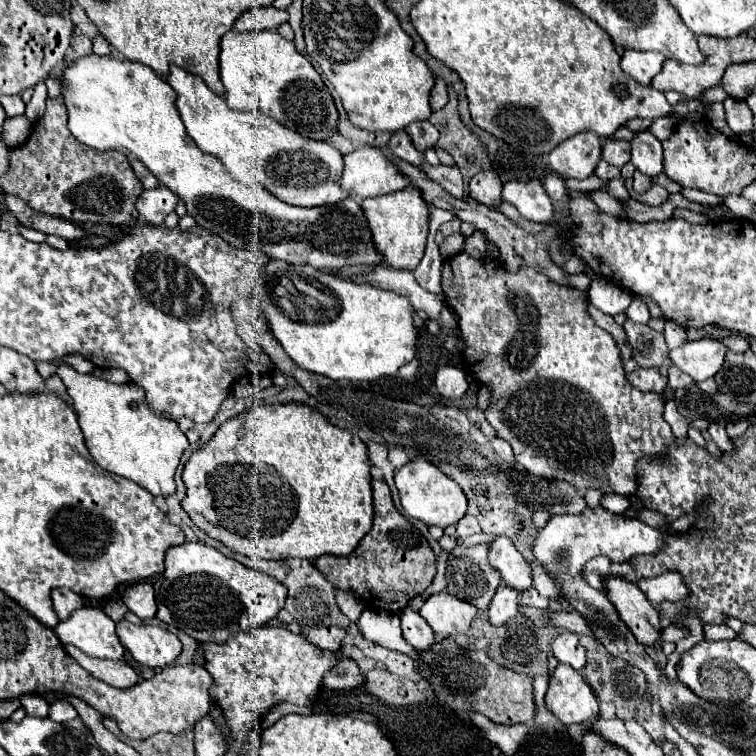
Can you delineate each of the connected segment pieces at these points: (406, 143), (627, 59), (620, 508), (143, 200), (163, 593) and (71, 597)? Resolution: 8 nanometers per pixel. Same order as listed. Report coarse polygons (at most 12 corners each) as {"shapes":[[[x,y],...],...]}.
{"shapes":[[[394,132],[388,148],[404,162],[420,166],[422,154],[406,132]],[[624,50],[620,66],[638,82],[662,70],[658,52]],[[606,494],[601,506],[614,514],[629,508],[626,497]],[[166,186],[144,190],[136,210],[144,222],[160,226],[174,212],[178,196]],[[202,542],[166,552],[156,618],[198,642],[270,622],[278,580]],[[68,588],[52,590],[52,602],[62,622],[86,602]]]}

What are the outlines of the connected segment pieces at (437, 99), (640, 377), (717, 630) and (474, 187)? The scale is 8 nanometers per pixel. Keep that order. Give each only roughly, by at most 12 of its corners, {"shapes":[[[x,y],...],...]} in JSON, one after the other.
{"shapes":[[[436,78],[430,108],[440,110],[448,102],[446,82]],[[638,368],[626,374],[642,392],[662,392],[666,380],[658,368]],[[704,626],[706,640],[736,638],[738,634],[728,626]],[[494,170],[470,180],[470,198],[498,208],[502,182]]]}

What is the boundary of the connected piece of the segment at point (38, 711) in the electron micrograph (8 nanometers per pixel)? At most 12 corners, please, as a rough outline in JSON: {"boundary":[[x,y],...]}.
{"boundary":[[22,696],[26,714],[48,718],[50,702],[42,696]]}

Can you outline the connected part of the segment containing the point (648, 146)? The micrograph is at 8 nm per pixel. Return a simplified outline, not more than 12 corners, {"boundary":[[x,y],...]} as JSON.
{"boundary":[[650,132],[632,138],[630,162],[646,176],[662,172],[662,144]]}

